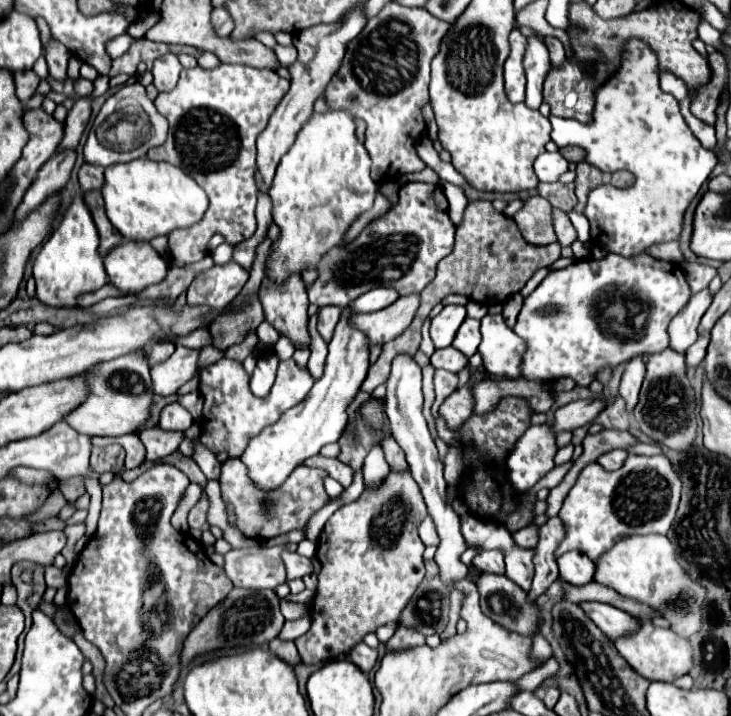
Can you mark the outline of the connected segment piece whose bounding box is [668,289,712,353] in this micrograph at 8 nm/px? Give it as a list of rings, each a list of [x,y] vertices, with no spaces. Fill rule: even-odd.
[[[708,289],[692,295],[688,305],[670,321],[668,335],[670,335],[670,347],[678,353],[686,353],[686,349],[698,339],[698,323],[706,309],[710,307],[712,297]]]

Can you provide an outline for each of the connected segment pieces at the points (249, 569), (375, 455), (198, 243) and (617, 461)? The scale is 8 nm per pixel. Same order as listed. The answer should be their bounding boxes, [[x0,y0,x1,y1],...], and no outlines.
[[224,547,286,589],[362,445,390,489],[148,63,290,267],[596,449,628,471]]

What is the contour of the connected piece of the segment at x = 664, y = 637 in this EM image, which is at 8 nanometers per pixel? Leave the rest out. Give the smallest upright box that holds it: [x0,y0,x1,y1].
[612,619,692,681]

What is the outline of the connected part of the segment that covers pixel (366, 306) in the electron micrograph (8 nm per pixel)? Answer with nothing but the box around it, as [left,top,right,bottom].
[352,289,400,313]

